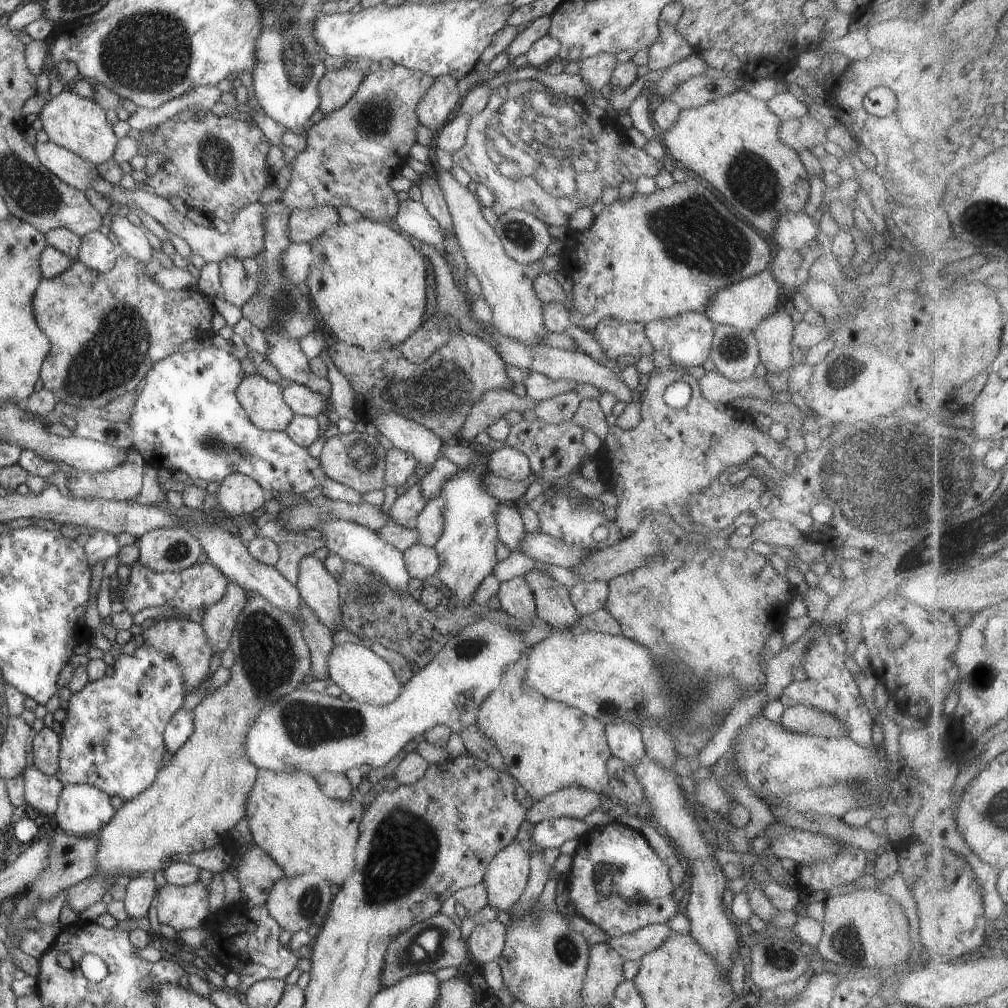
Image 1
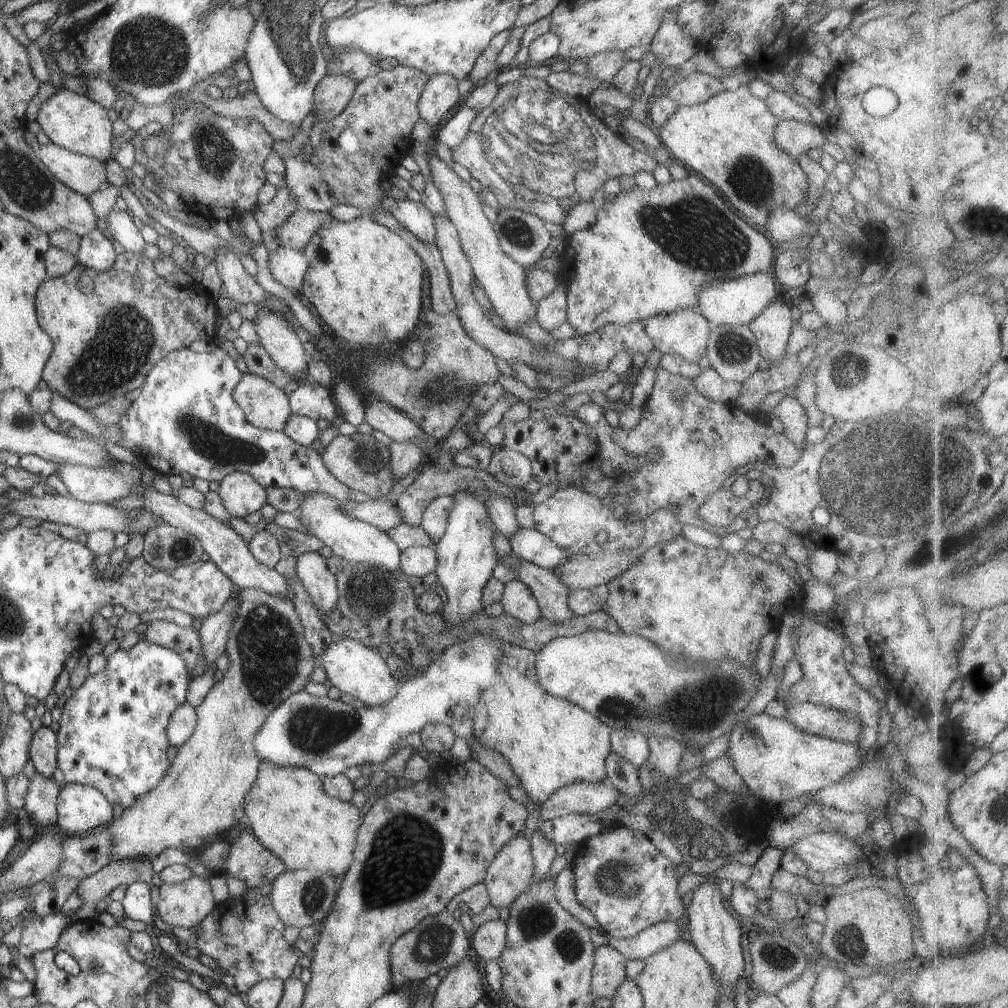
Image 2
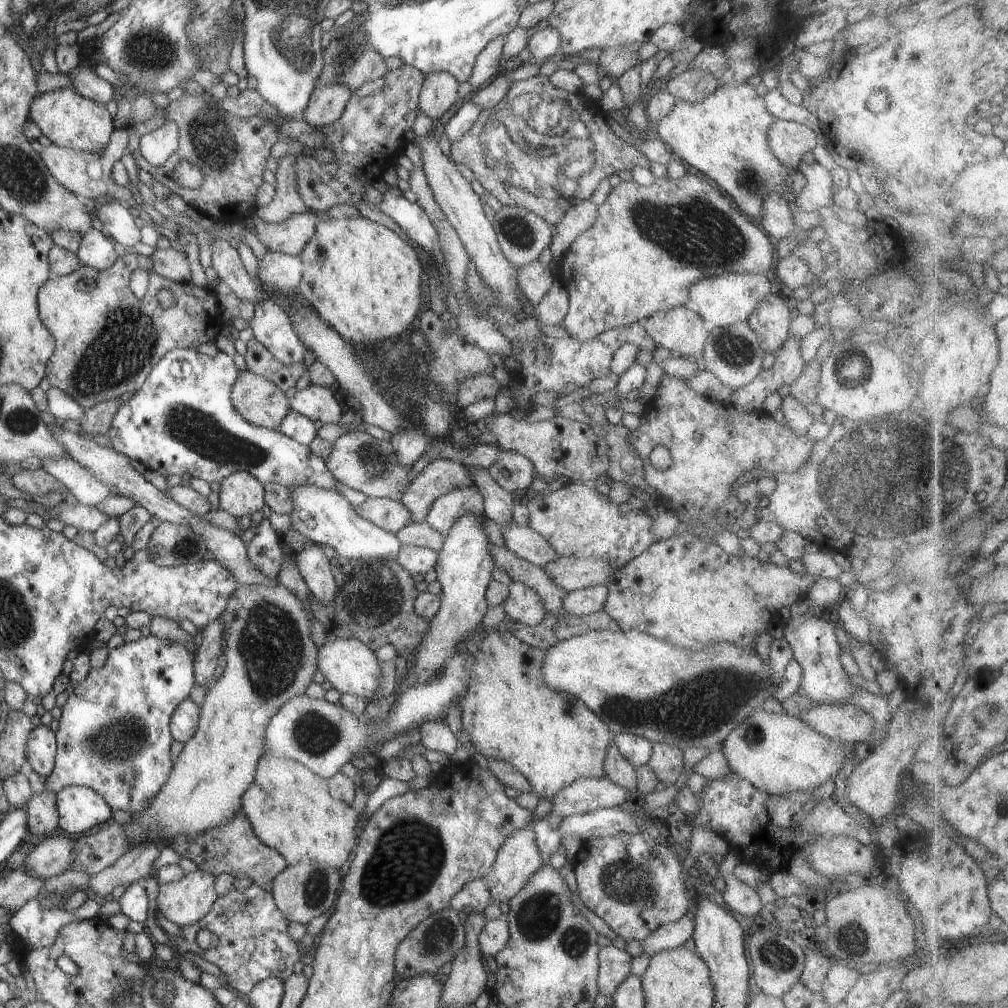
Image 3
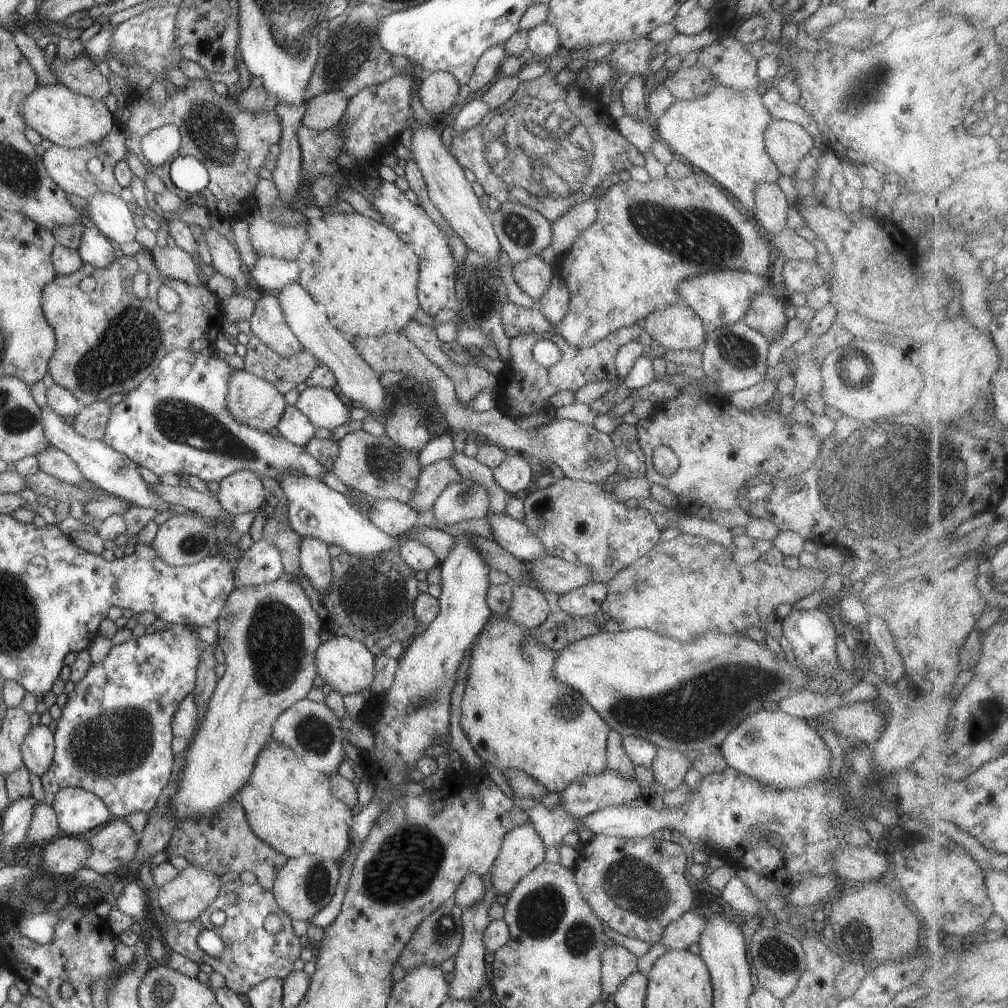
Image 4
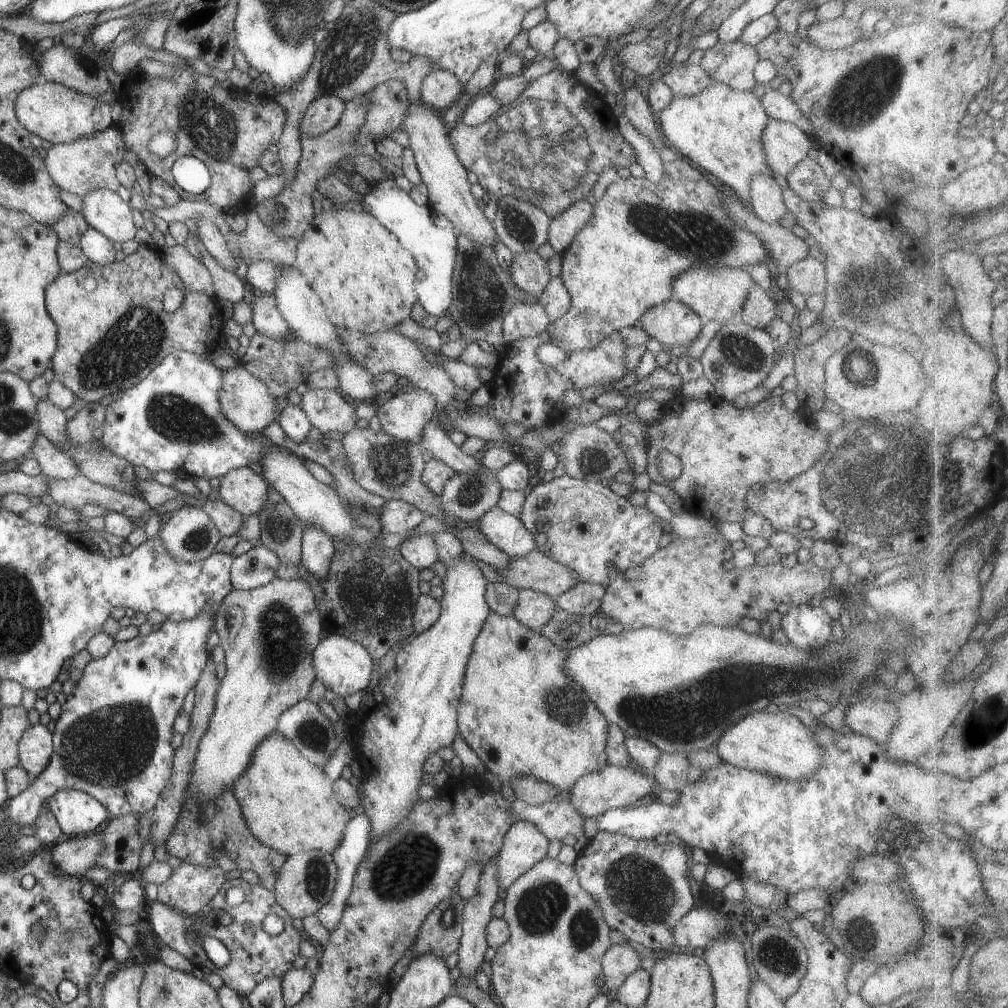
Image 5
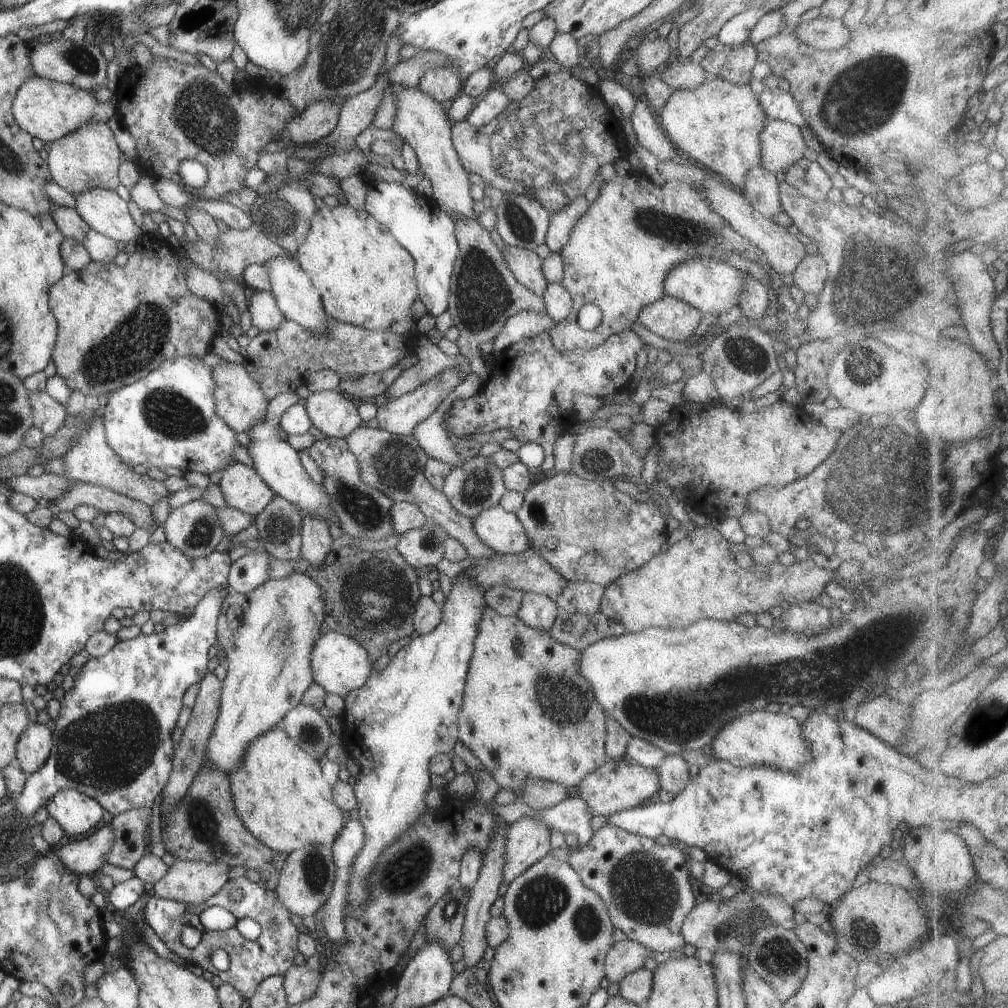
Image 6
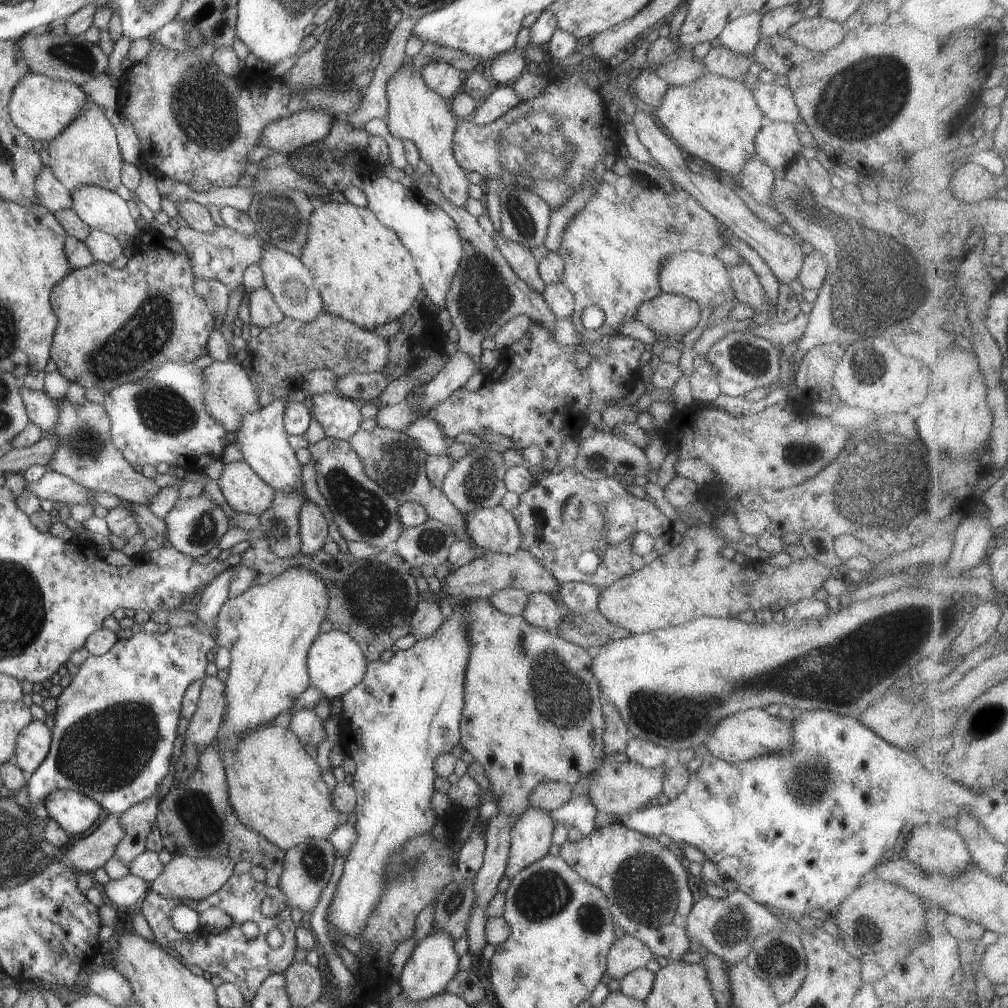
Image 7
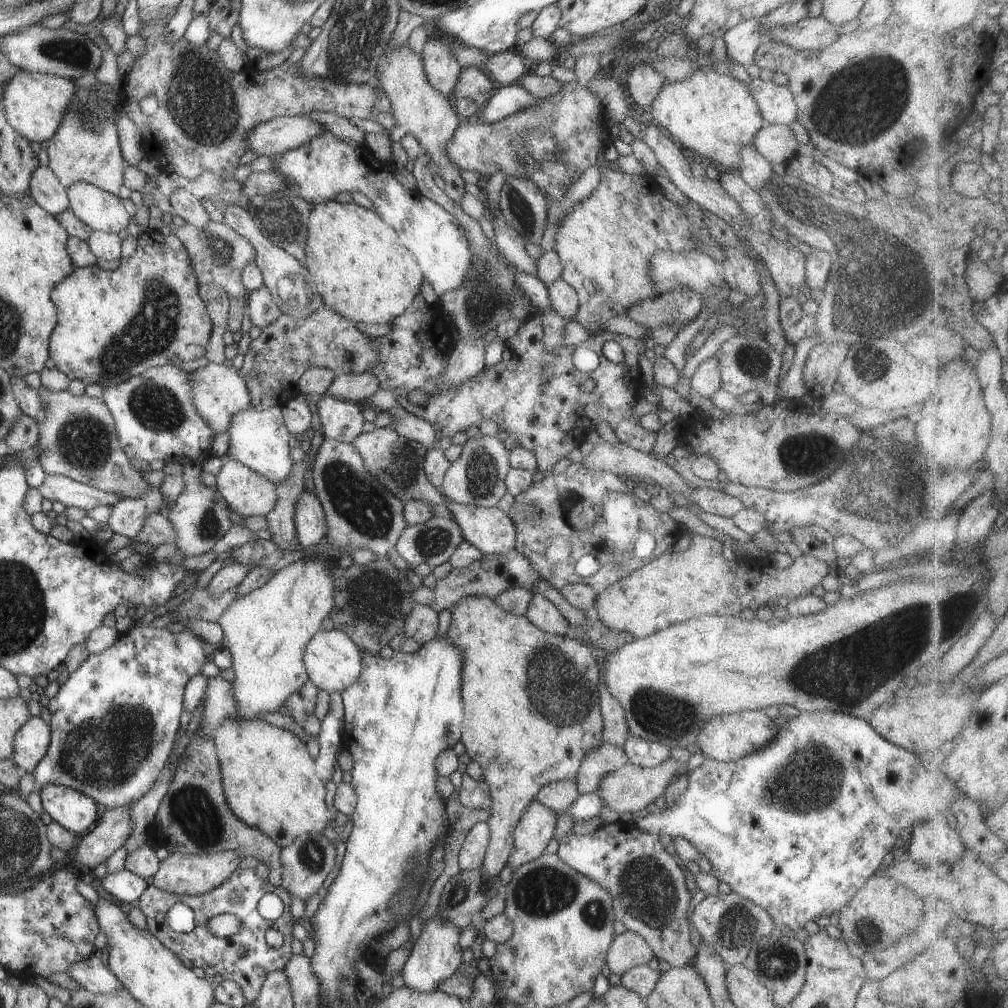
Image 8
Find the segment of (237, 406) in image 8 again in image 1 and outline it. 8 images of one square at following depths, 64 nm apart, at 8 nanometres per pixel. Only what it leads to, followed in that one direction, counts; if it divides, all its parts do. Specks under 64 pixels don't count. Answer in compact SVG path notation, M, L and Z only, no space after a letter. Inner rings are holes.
M258 374L248 375L239 382L236 398L257 429L284 431L295 414L283 401L282 390Z

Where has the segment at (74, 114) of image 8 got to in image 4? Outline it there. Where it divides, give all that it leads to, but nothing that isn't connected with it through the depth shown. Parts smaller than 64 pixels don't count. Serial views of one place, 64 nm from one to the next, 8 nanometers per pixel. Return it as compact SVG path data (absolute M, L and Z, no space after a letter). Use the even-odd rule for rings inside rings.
M120 121L111 126L105 138L97 144L85 144L79 148L51 145L43 150L41 160L49 178L68 195L77 195L85 201L97 192L119 195L122 186L115 180L113 167L126 156L125 138Z

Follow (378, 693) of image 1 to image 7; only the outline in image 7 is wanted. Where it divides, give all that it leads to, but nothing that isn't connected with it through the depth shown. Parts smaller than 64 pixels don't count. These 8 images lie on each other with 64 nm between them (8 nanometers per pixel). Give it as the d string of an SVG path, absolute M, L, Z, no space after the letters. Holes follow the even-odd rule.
M335 630L327 634L319 634L310 645L306 668L310 685L317 688L326 698L340 697L357 685L366 672L366 659L361 653L361 648L347 635Z

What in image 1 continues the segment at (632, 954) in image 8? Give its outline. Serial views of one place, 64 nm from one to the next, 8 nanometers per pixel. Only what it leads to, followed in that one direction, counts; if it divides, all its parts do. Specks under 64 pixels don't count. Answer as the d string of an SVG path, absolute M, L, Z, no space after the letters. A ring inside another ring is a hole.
M606 942L589 945L589 962L581 984L581 1005L610 1004L615 988L624 979L623 960Z

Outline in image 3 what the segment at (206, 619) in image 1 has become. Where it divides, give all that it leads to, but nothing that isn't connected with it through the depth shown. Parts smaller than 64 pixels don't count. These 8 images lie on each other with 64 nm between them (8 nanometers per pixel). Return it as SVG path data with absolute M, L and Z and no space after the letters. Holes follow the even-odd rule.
M215 619L209 622L201 630L201 644L197 648L197 654L193 659L193 676L197 685L203 686L205 691L213 682L213 670L217 666L217 658L222 653L221 634L223 634L223 624Z

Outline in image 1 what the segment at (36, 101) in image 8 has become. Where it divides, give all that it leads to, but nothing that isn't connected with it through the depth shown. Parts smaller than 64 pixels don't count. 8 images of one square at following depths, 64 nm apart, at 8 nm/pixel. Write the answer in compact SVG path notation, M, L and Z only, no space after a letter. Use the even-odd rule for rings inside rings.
M66 87L57 96L48 98L38 113L42 130L56 146L73 152L77 157L91 165L99 165L112 159L115 145L119 139L113 127L105 119L105 109L93 100L81 98Z

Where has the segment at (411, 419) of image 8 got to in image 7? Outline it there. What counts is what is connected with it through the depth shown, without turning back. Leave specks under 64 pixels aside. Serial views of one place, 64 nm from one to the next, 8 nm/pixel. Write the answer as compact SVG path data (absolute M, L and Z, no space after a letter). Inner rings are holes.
M422 416L411 422L404 431L425 454L432 456L446 456L446 437L441 433L440 427L434 419Z

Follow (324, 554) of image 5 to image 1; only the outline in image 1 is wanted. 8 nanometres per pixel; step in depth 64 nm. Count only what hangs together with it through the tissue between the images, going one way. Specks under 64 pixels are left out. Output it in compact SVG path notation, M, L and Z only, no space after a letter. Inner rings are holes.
M313 555L301 558L295 584L300 600L325 629L334 634L342 622L338 587Z

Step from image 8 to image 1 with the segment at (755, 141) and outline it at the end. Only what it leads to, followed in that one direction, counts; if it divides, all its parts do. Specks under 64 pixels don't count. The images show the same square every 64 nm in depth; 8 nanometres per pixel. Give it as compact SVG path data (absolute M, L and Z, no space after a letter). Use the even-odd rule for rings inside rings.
M807 113L803 118L781 121L777 136L779 136L781 144L785 144L791 150L801 154L803 148L809 151L814 146L822 145L826 141L826 130L823 125Z

